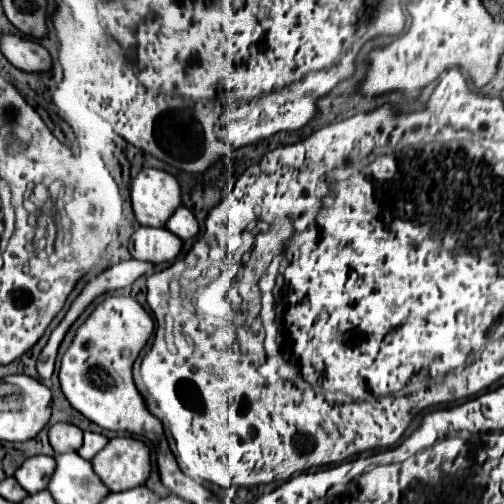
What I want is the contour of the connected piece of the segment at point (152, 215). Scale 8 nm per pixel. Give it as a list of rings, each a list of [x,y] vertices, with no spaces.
[[[143,168],[131,182],[131,202],[141,226],[163,226],[181,206],[179,182],[165,170]]]

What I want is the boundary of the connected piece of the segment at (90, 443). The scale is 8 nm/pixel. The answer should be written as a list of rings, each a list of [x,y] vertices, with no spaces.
[[[85,432],[85,436],[83,436],[83,446],[77,450],[77,454],[79,454],[81,458],[85,458],[85,460],[91,460],[107,442],[109,442],[109,440],[107,440],[105,436],[101,436],[101,434]]]

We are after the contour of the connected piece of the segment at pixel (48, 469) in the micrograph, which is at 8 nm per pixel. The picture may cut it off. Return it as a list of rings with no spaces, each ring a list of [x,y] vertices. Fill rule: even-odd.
[[[31,456],[31,460],[25,460],[15,470],[13,476],[25,492],[35,494],[39,490],[45,490],[53,470],[55,470],[55,460],[51,456]]]

